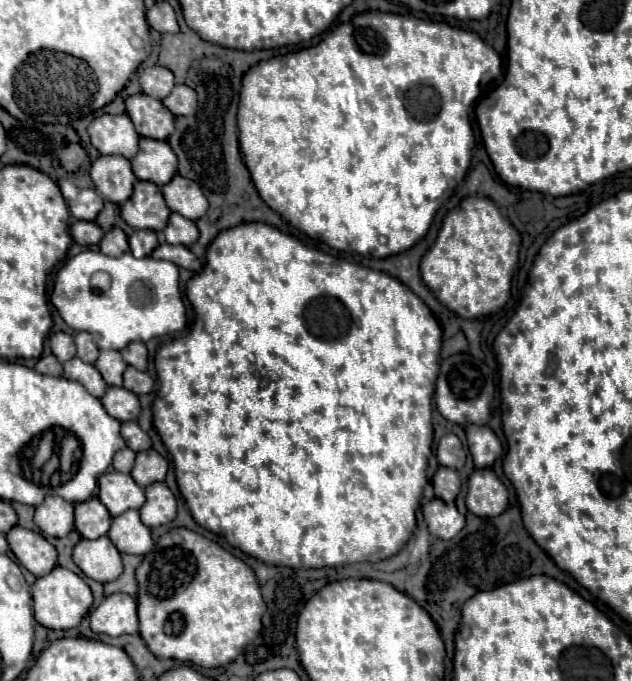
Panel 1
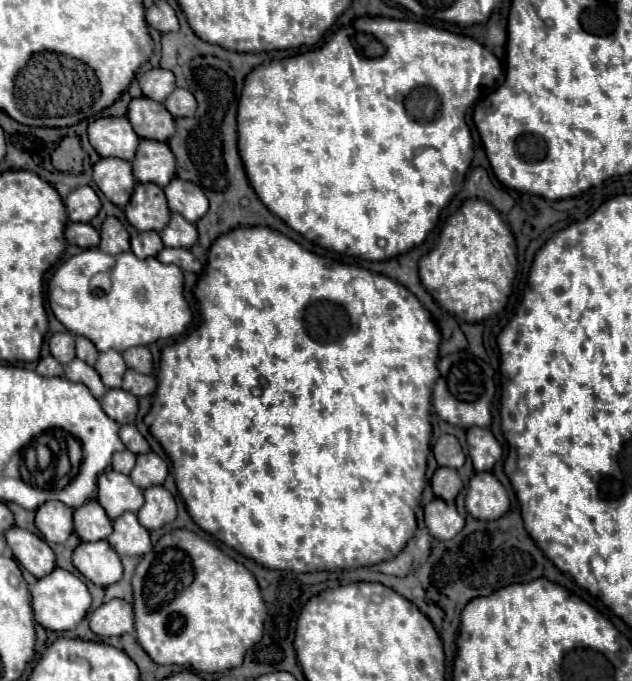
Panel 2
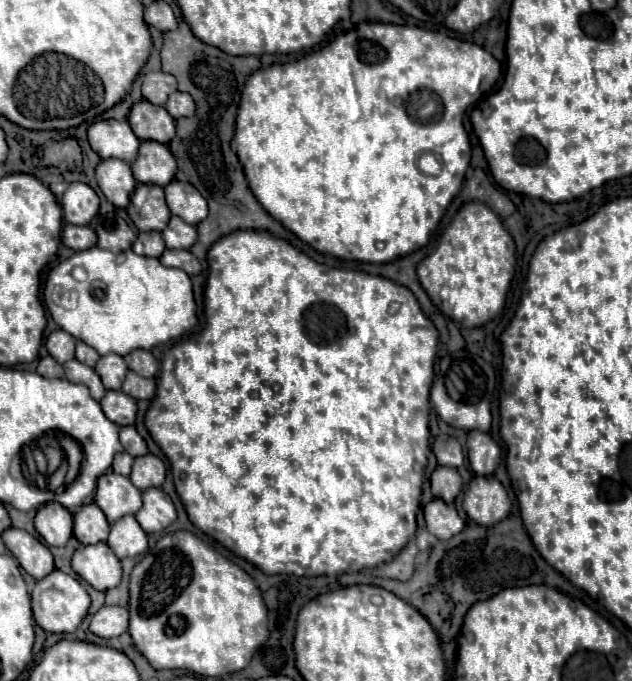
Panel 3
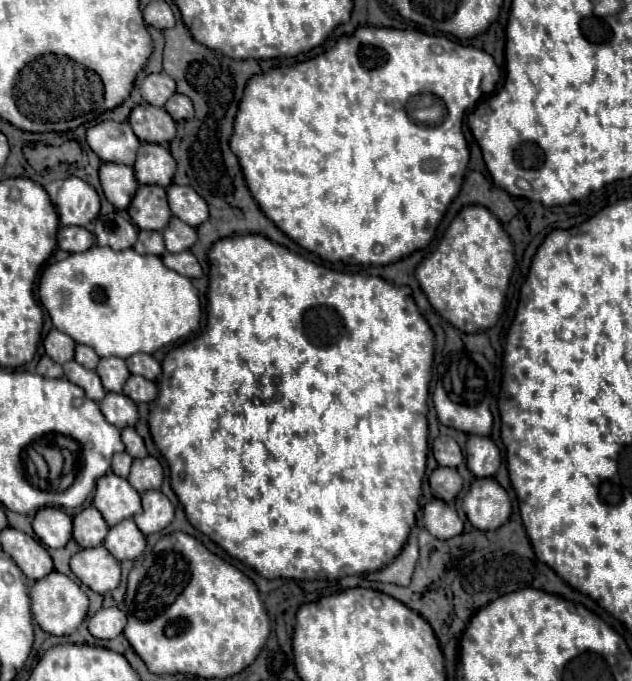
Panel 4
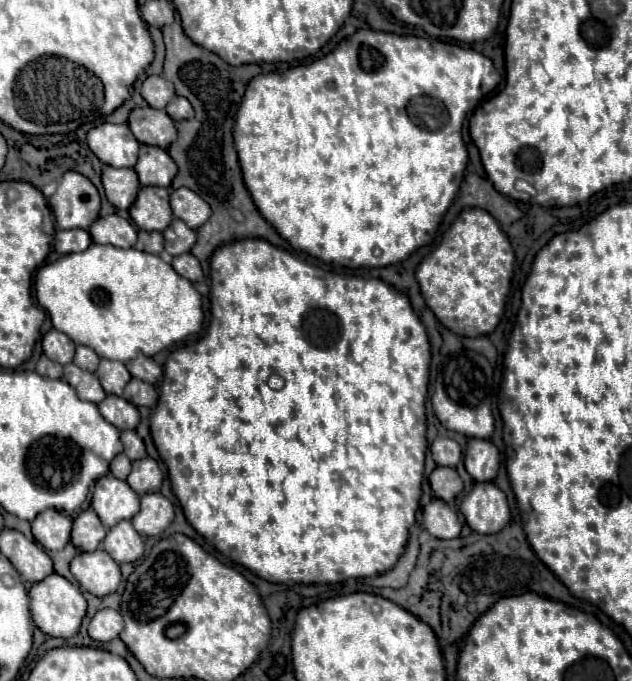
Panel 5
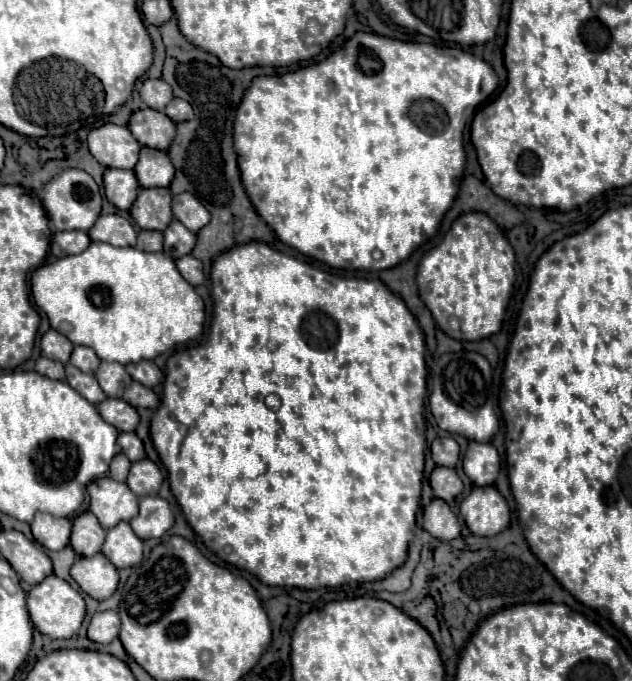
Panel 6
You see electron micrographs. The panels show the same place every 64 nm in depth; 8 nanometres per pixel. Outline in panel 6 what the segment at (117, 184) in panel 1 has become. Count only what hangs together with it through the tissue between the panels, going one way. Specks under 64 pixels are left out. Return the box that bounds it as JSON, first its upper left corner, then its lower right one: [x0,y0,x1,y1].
[104,168,140,210]

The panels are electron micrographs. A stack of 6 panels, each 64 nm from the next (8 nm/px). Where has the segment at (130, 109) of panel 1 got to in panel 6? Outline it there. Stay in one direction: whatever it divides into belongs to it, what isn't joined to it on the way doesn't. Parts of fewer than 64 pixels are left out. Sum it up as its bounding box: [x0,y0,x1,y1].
[128,108,176,152]

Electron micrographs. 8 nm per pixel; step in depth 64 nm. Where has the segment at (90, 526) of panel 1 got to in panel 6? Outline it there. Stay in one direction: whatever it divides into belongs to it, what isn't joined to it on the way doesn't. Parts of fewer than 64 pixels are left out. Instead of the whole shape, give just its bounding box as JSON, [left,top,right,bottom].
[70,512,106,556]

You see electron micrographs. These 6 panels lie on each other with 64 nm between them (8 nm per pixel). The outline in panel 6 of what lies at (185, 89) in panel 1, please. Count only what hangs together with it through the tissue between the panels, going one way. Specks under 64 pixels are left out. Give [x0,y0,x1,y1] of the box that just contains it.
[166,98,194,122]

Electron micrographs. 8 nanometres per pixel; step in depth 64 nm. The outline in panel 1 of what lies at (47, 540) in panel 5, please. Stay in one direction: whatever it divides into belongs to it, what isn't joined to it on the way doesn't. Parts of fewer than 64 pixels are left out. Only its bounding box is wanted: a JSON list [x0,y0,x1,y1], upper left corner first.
[34,496,74,538]

